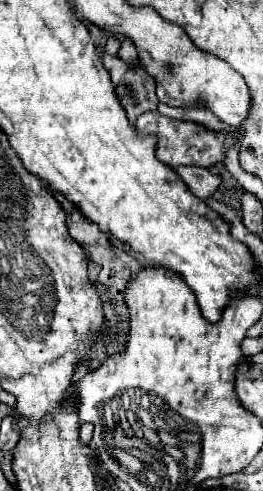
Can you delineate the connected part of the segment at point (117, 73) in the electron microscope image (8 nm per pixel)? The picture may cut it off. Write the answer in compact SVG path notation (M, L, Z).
M101 50L101 60L111 74L115 92L119 94L131 124L135 124L137 116L141 116L143 112L157 110L159 100L151 76L145 76L141 68L137 68L135 72L129 70L129 66L123 60L119 60L119 56L111 56L105 50Z

